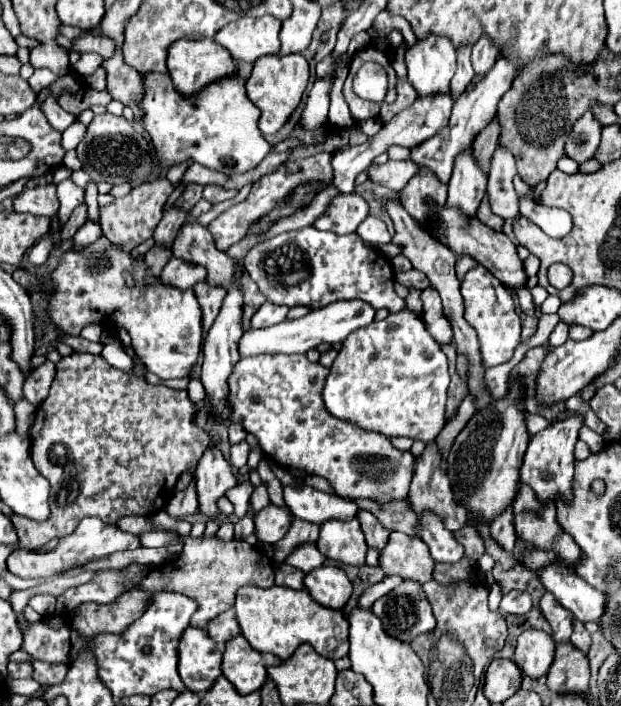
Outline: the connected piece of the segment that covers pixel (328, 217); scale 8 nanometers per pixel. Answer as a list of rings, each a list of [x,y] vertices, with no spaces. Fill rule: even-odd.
[[[349,193],[349,195],[337,195],[327,211],[315,219],[315,227],[321,231],[333,231],[337,235],[349,235],[355,233],[359,223],[367,217],[369,205],[363,197]]]

